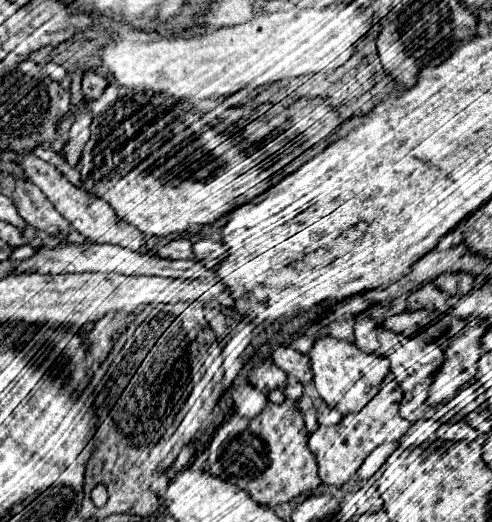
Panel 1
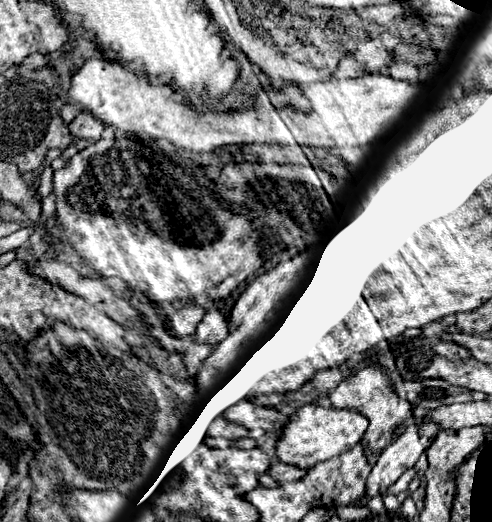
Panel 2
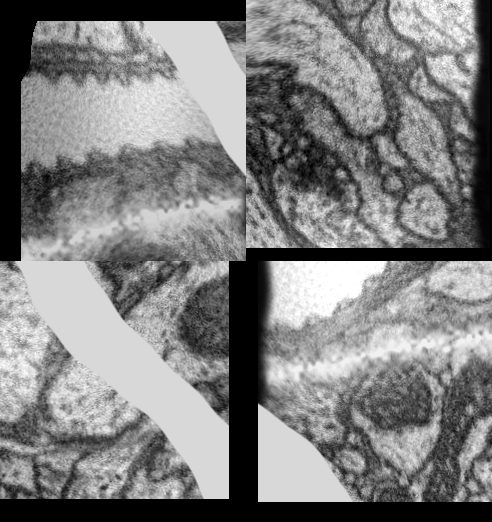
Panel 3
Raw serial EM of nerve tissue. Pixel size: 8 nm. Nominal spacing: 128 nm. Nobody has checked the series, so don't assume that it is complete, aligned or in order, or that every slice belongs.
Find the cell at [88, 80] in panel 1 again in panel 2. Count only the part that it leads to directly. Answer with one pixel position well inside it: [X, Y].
[86, 128]

